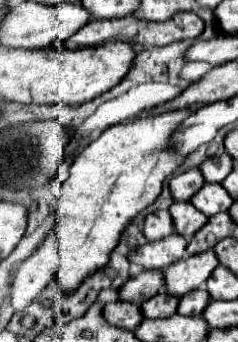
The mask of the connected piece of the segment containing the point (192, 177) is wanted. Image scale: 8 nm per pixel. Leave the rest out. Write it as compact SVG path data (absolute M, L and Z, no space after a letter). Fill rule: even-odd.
M187 169L169 181L169 191L173 201L189 201L203 185L203 175L199 169Z

